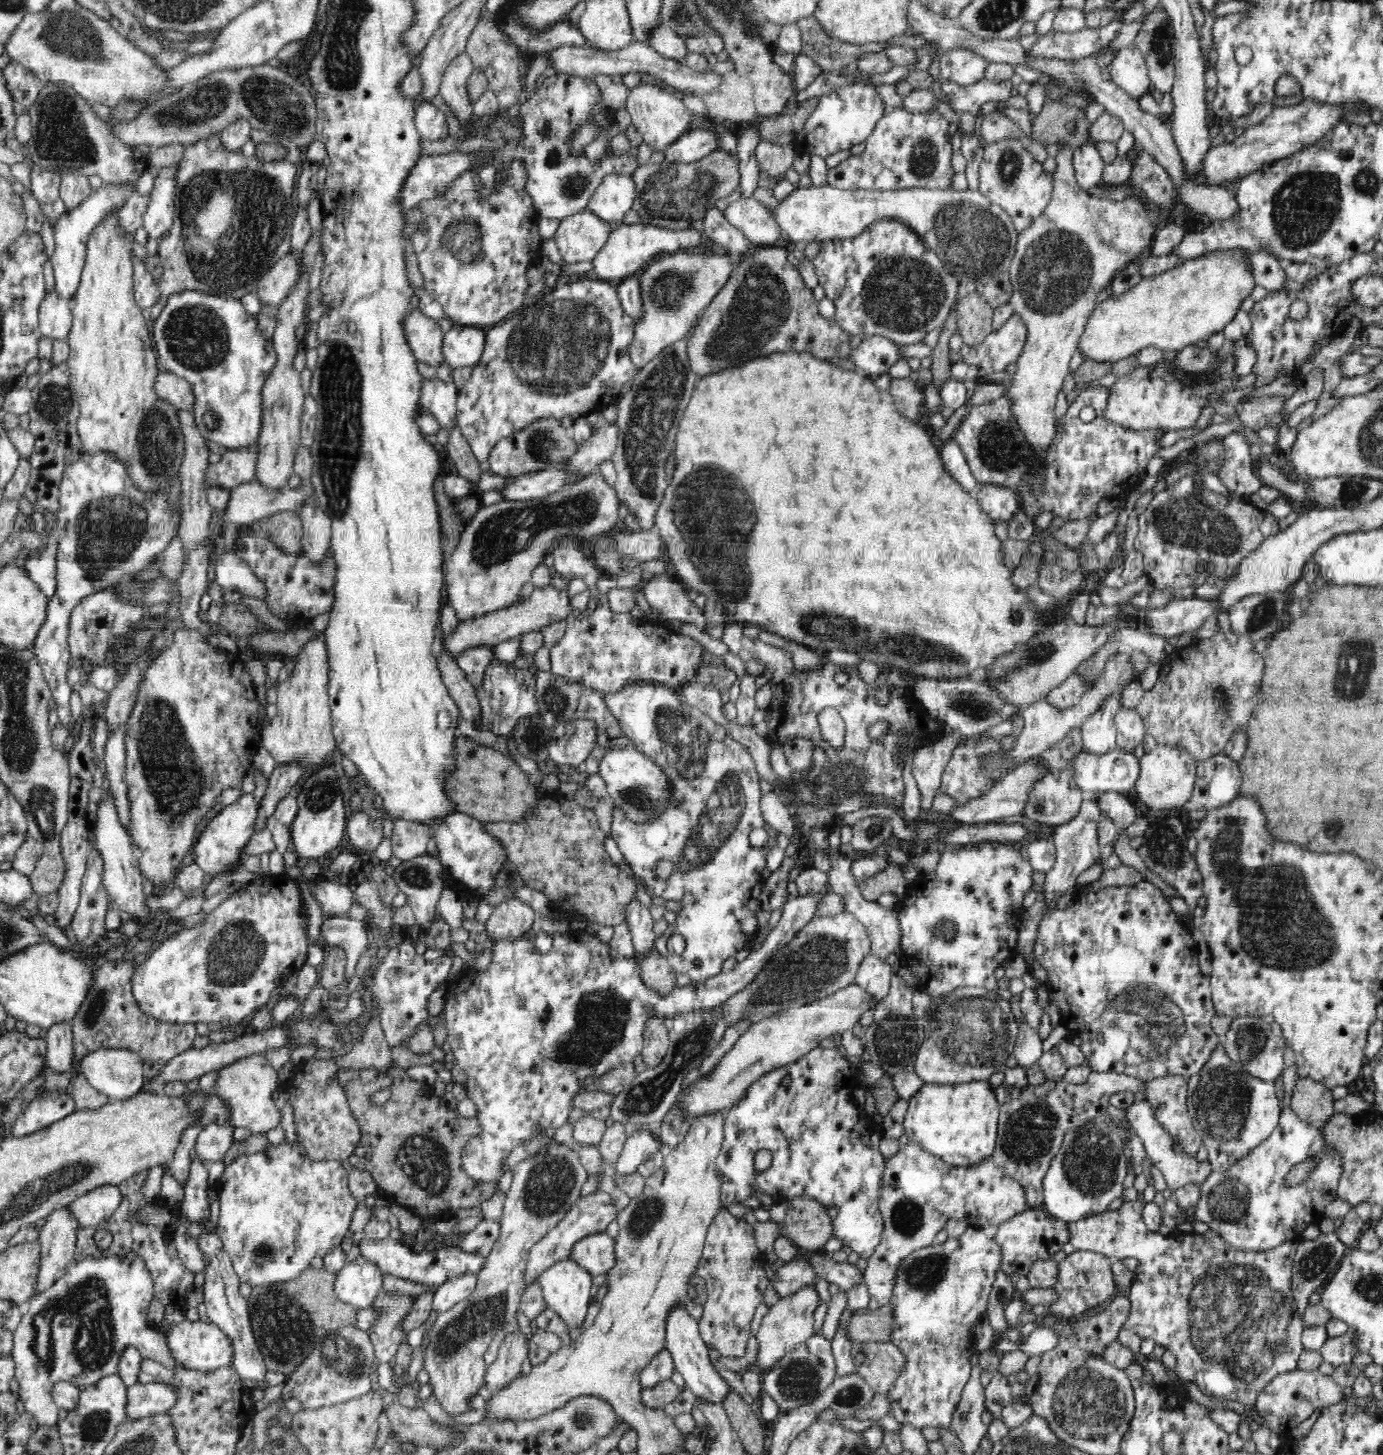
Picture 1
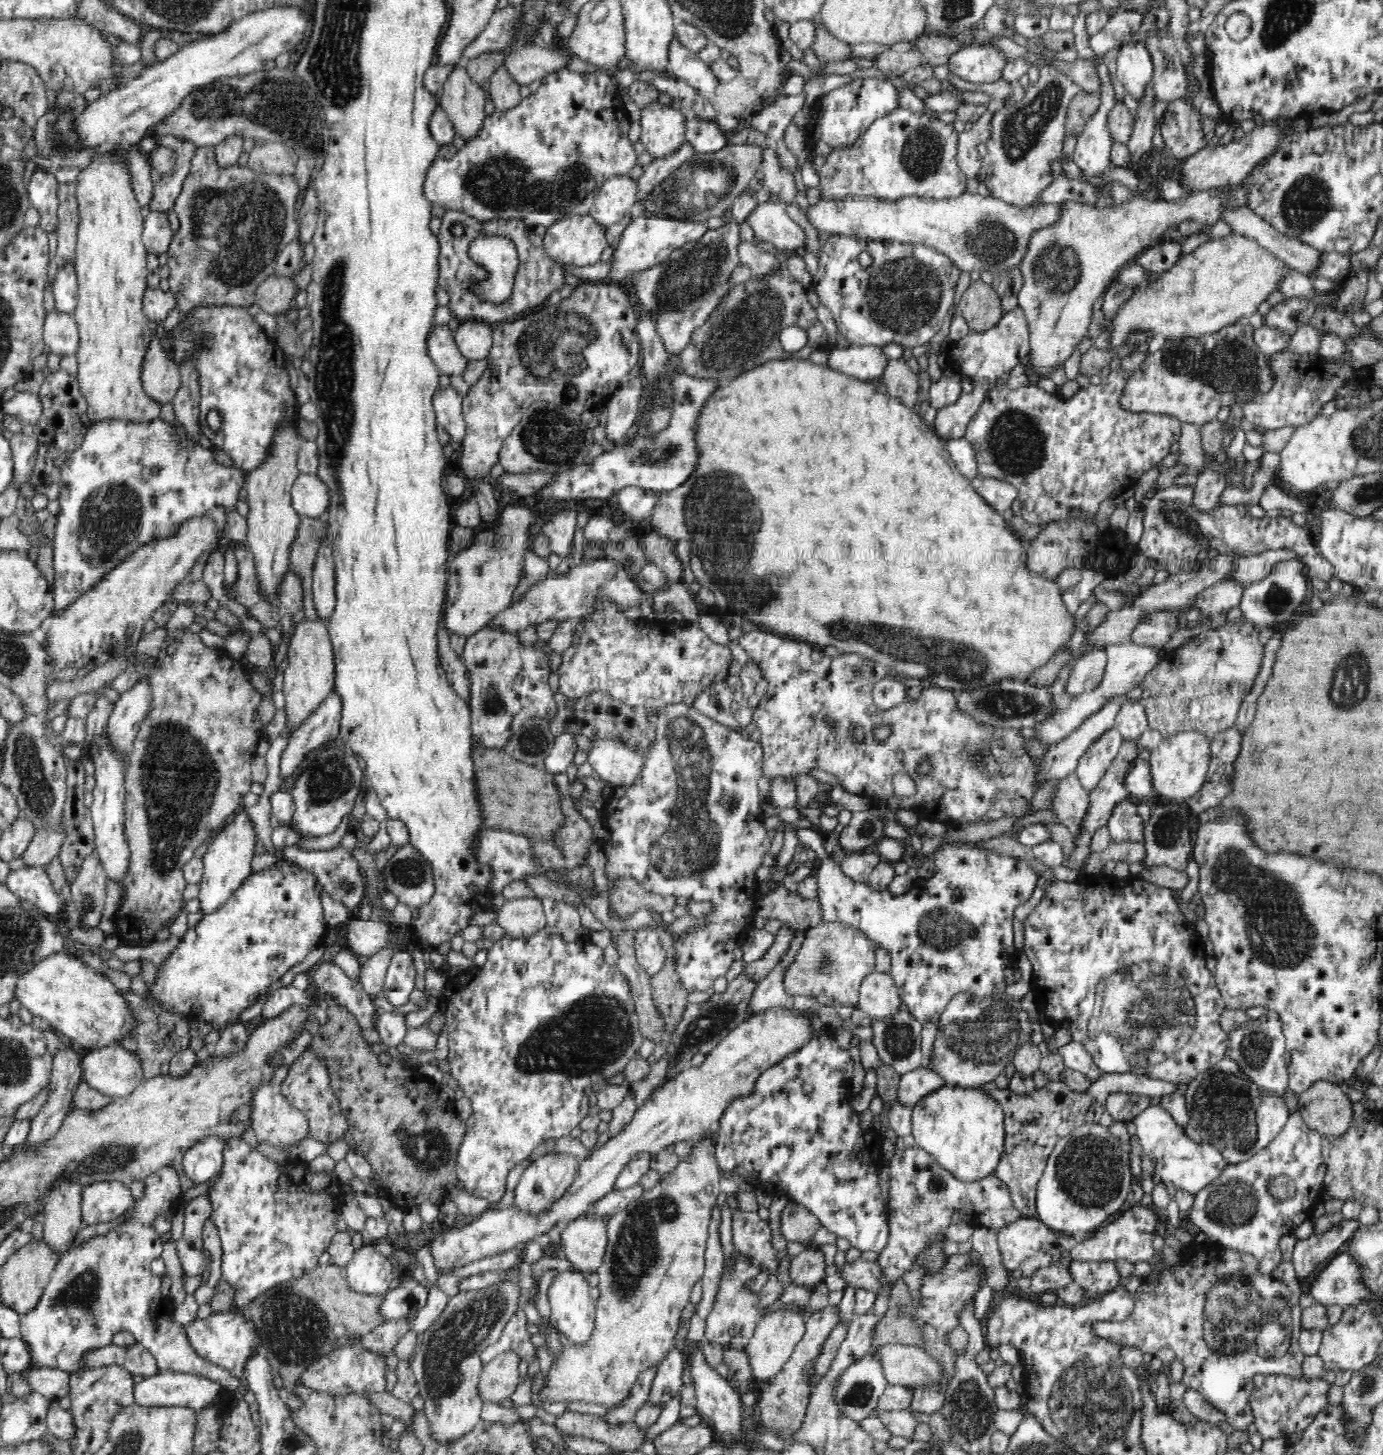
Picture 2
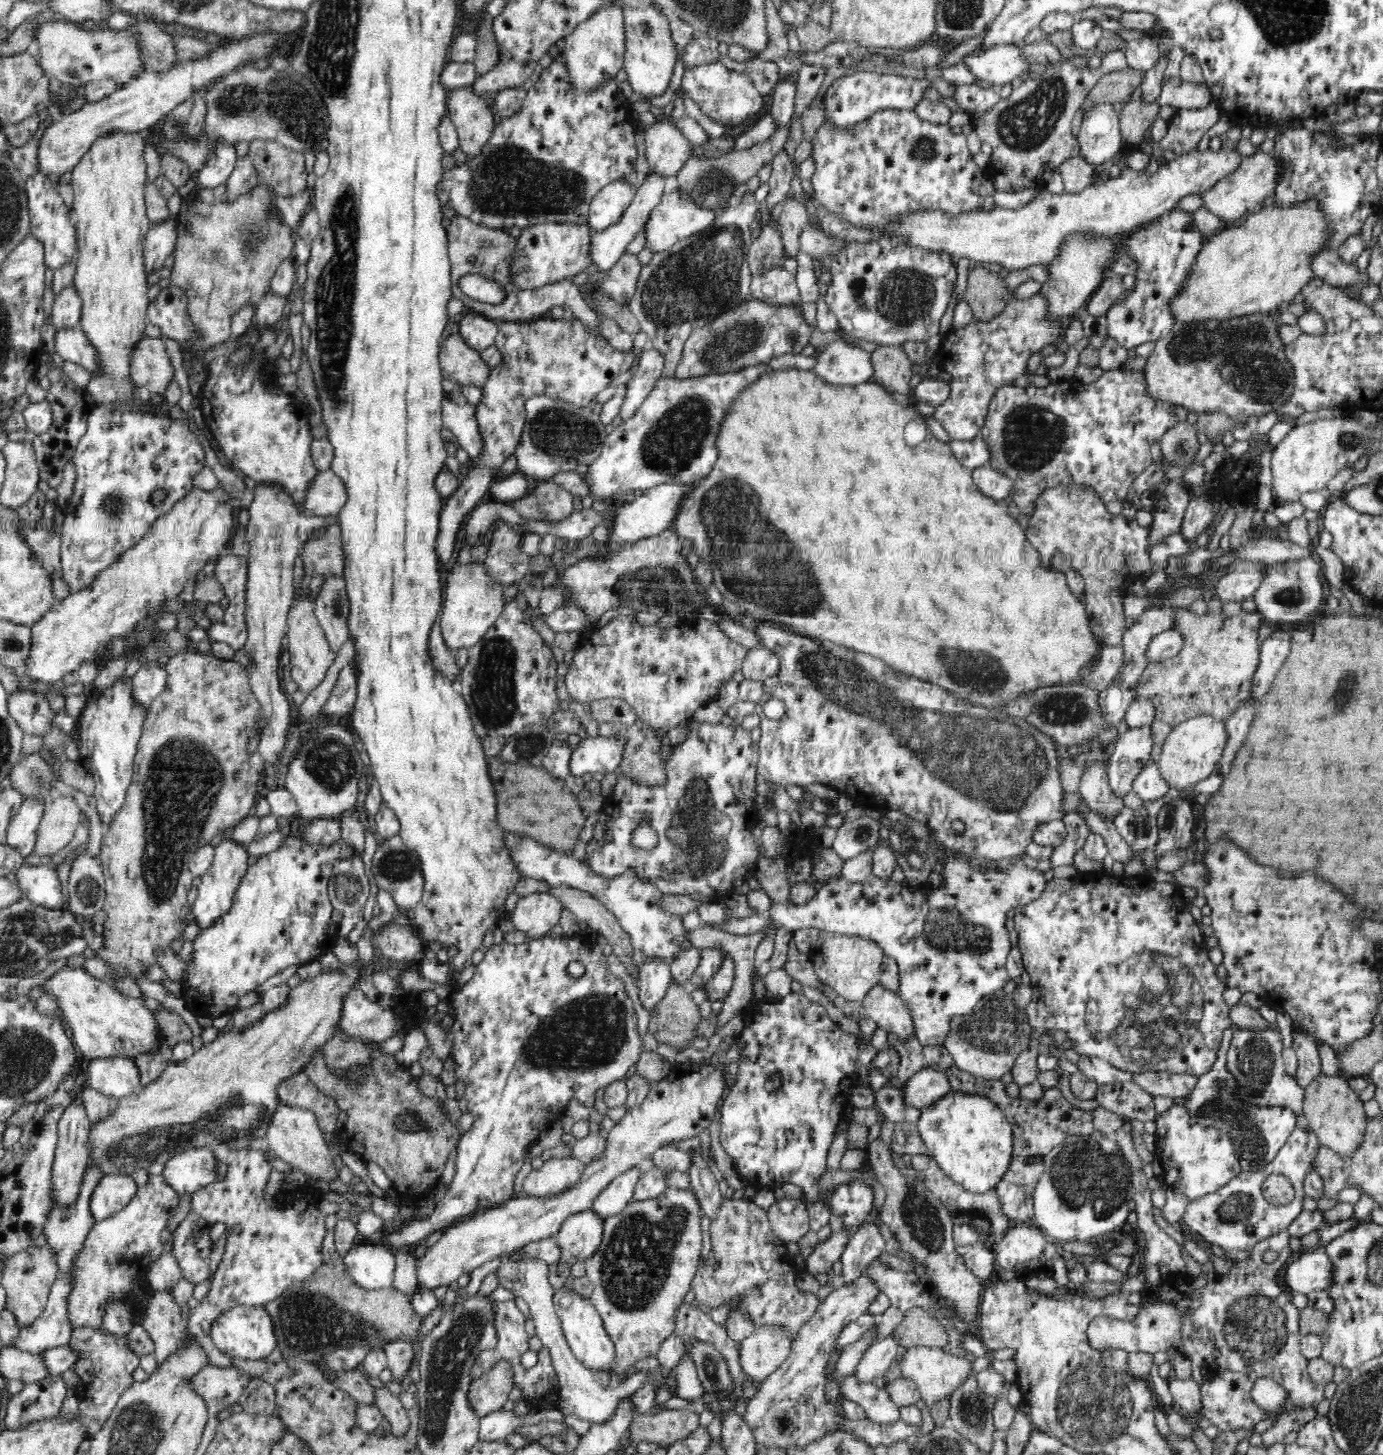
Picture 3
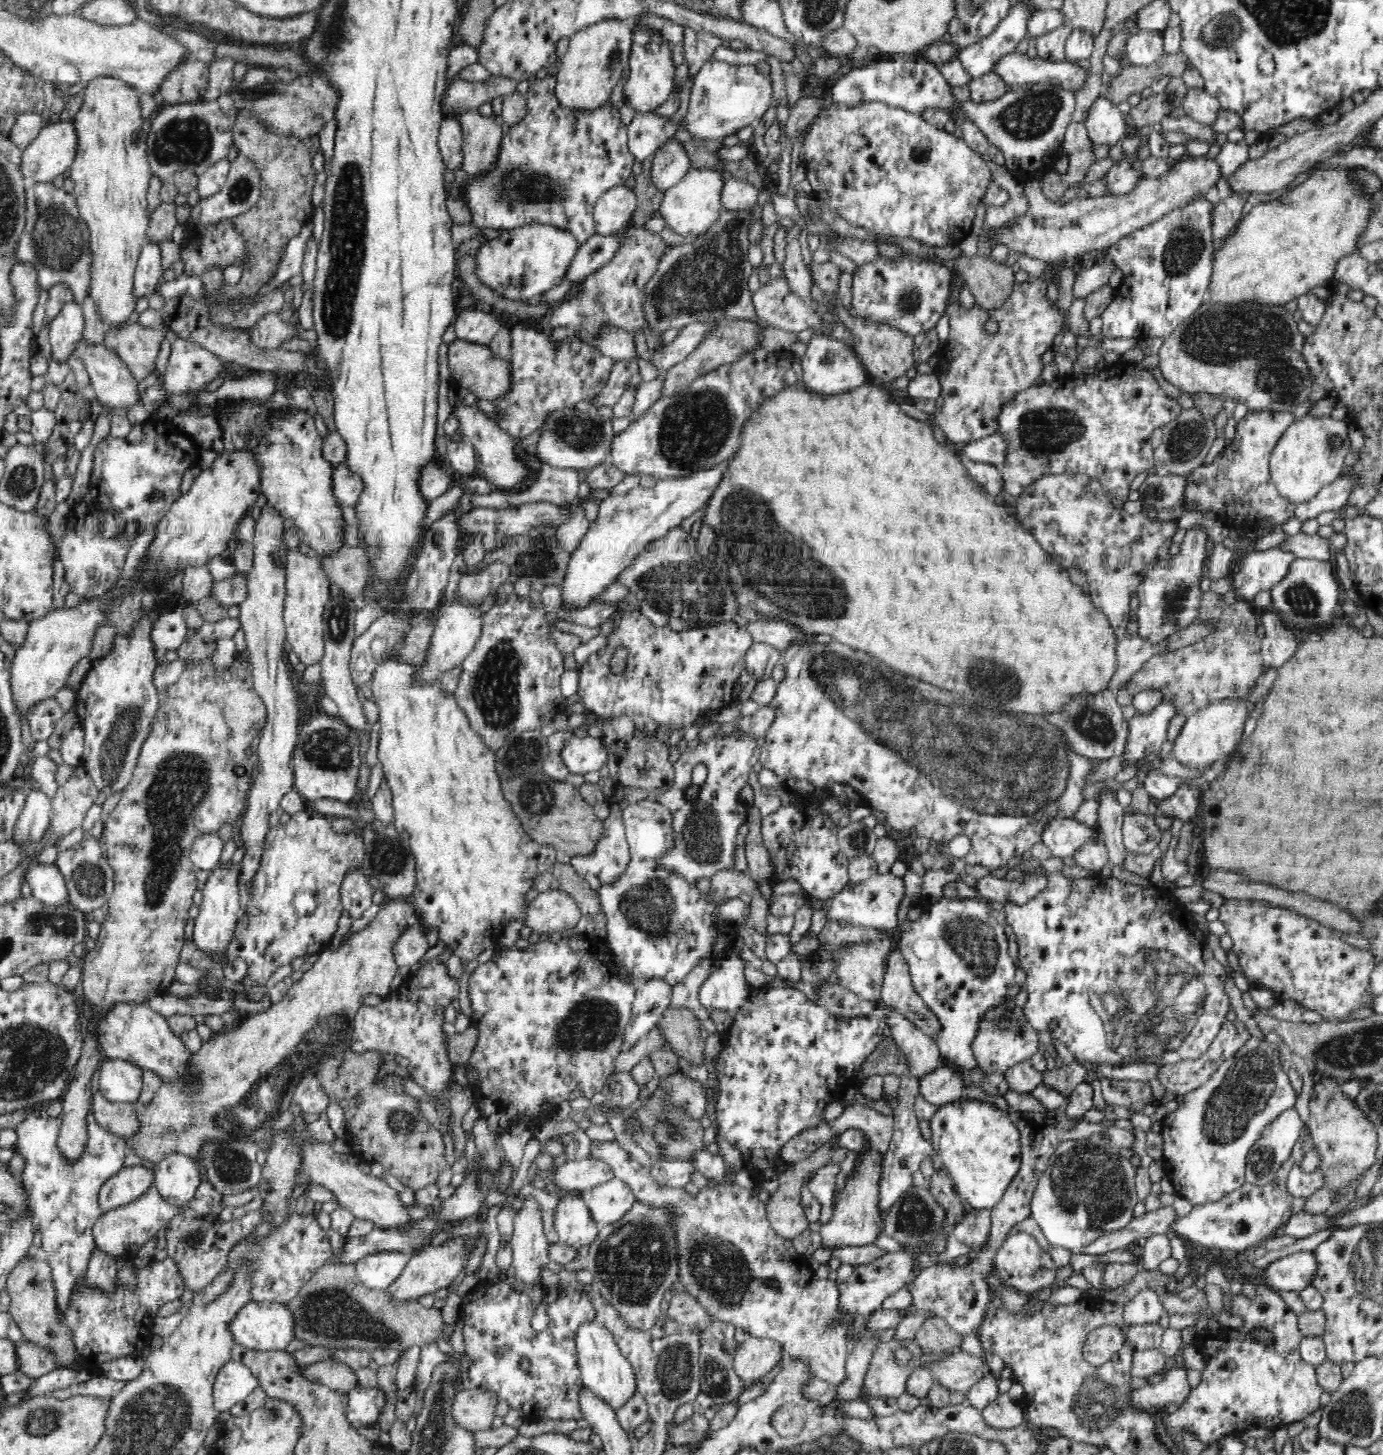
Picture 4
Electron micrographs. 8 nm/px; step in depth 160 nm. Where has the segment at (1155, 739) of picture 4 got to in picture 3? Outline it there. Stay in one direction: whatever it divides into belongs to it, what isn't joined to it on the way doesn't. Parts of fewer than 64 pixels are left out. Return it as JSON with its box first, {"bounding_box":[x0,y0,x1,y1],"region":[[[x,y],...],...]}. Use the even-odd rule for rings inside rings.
{"bounding_box":[1108,723,1154,798],"region":[[[1152,723],[1129,727],[1119,736],[1110,753],[1108,779],[1117,798],[1123,798],[1133,790],[1133,782],[1144,765],[1150,760],[1154,742]]]}

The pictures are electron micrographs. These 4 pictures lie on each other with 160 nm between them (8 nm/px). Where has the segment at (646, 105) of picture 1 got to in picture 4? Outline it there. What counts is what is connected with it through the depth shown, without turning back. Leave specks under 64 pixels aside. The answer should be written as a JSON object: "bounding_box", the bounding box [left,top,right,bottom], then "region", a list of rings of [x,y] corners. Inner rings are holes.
{"bounding_box":[652,140,691,194],"region":[[[665,140],[652,158],[652,187],[663,194],[676,186],[691,168],[690,158],[683,145],[675,140]]]}

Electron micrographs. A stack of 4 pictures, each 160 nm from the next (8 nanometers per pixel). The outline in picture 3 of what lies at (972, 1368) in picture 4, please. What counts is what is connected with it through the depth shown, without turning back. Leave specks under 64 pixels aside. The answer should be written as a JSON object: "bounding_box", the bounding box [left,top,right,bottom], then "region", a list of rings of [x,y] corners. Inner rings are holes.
{"bounding_box":[903,1347,974,1438],"region":[[[911,1347],[907,1348],[903,1359],[903,1379],[914,1381],[919,1390],[920,1400],[924,1403],[925,1409],[922,1412],[921,1428],[916,1434],[919,1438],[928,1434],[934,1428],[934,1421],[930,1415],[933,1406],[945,1399],[947,1396],[954,1395],[964,1384],[974,1376],[972,1362],[968,1358],[960,1358],[950,1354],[946,1349],[931,1347]]]}

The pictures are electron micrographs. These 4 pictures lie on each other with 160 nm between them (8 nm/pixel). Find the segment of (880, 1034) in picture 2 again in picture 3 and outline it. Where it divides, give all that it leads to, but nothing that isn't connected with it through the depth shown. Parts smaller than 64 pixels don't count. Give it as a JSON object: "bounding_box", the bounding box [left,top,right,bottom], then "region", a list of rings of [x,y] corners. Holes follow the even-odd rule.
{"bounding_box":[888,1032,926,1095],"region":[[[888,1032],[888,1034],[888,1044],[894,1045],[894,1047],[900,1051],[900,1066],[895,1076],[898,1078],[897,1085],[894,1086],[898,1089],[899,1094],[902,1095],[904,1086],[910,1082],[910,1078],[926,1067],[922,1044],[920,1044],[918,1040],[900,1042],[890,1032]]]}

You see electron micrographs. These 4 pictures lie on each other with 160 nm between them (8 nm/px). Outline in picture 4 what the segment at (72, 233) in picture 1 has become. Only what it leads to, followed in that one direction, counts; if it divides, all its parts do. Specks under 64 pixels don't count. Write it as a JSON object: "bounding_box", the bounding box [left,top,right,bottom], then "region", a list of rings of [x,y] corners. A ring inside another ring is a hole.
{"bounding_box":[49,302,85,363],"region":[[[70,302],[60,314],[50,322],[49,340],[51,342],[52,360],[69,363],[78,344],[82,342],[82,330],[85,325],[80,304]]]}

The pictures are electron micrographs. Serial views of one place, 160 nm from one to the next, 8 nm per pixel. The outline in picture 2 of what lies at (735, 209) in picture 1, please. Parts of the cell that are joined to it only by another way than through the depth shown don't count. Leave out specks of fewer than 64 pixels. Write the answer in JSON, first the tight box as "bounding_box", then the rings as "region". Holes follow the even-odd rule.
{"bounding_box":[746,201,807,253],"region":[[[780,201],[759,202],[746,223],[753,230],[754,237],[771,243],[779,252],[801,253],[807,247],[806,230],[790,218],[785,204]]]}

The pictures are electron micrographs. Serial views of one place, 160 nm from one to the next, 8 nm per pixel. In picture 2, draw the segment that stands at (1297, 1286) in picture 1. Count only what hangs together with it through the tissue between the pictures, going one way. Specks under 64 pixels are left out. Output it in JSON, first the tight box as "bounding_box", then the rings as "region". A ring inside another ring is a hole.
{"bounding_box":[1292,1219,1362,1280],"region":[[[1360,1219],[1343,1220],[1324,1234],[1312,1234],[1304,1240],[1297,1240],[1292,1252],[1292,1262],[1298,1280],[1305,1280],[1324,1266],[1331,1255],[1341,1252],[1347,1240],[1362,1224]]]}

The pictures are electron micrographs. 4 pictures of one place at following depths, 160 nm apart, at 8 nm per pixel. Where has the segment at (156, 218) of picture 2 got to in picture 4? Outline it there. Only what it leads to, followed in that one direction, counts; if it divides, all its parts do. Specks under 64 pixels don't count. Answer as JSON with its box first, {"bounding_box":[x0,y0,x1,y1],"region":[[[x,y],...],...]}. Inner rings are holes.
{"bounding_box":[132,242,163,301],"region":[[[148,242],[140,251],[133,274],[132,294],[136,301],[156,293],[163,281],[159,246],[160,243]]]}

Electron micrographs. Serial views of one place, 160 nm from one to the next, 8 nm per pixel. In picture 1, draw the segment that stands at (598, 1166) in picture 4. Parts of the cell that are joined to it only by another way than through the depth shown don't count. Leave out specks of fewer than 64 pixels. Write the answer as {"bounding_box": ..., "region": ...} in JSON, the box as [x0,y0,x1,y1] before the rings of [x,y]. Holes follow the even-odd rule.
{"bounding_box":[422,1144,588,1416],"region":[[[552,1144],[548,1148],[539,1150],[534,1156],[527,1157],[517,1164],[513,1170],[510,1189],[507,1192],[501,1216],[502,1234],[498,1244],[488,1254],[486,1266],[476,1274],[478,1277],[476,1288],[470,1296],[459,1300],[450,1310],[439,1313],[430,1328],[428,1344],[424,1350],[424,1366],[422,1370],[428,1374],[428,1384],[432,1388],[431,1398],[435,1400],[450,1416],[462,1416],[466,1412],[474,1411],[472,1400],[478,1396],[480,1386],[484,1384],[487,1365],[486,1350],[493,1339],[511,1323],[516,1323],[521,1298],[526,1288],[526,1264],[530,1250],[534,1243],[546,1236],[564,1218],[564,1215],[580,1198],[580,1190],[588,1178],[586,1168],[582,1166],[575,1151],[566,1145]]]}

